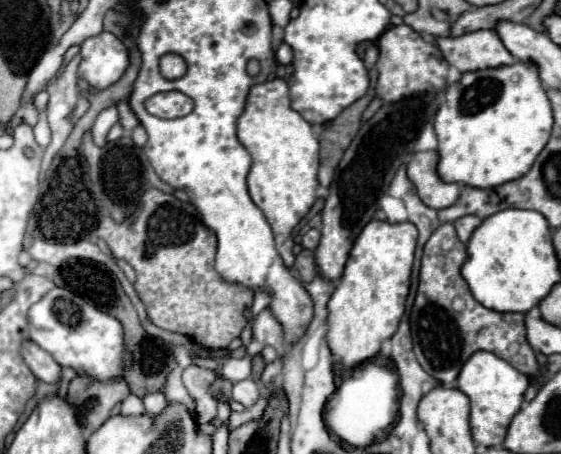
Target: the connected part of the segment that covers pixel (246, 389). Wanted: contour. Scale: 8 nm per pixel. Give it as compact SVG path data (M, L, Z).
M245 379L233 385L233 399L243 403L245 407L251 407L259 399L259 385L253 379Z

